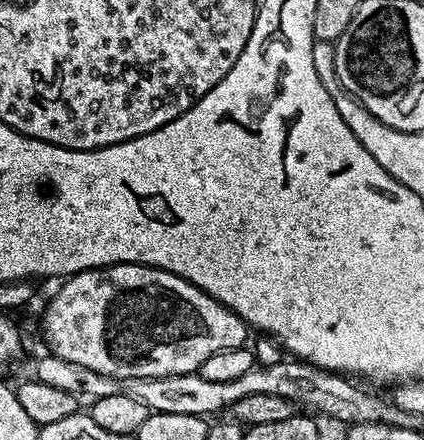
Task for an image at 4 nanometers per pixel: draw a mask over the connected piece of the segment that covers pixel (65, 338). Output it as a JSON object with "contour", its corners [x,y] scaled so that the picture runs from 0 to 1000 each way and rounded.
{"contour":[[[278,595],[238,614],[193,614],[189,623],[165,625],[142,650],[149,652],[123,673],[101,714],[101,759],[120,793],[113,798],[144,818],[219,836],[219,845],[238,845],[238,855],[368,859],[458,850],[493,809],[566,793],[587,761],[583,734],[509,677],[495,677],[427,627],[358,605]]]}

